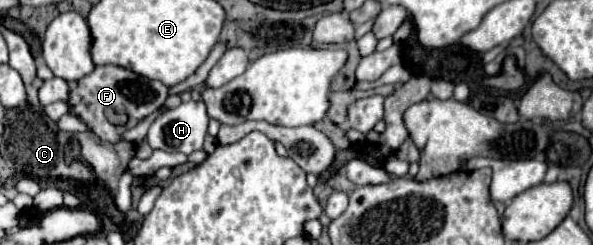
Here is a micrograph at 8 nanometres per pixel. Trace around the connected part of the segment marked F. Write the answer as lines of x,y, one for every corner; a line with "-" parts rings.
97,65
93,73
77,81
69,93
69,113
79,117
87,129
97,133
101,141
119,143
123,133
143,121
149,113
161,107
167,99
167,87
161,81
151,81
117,65

